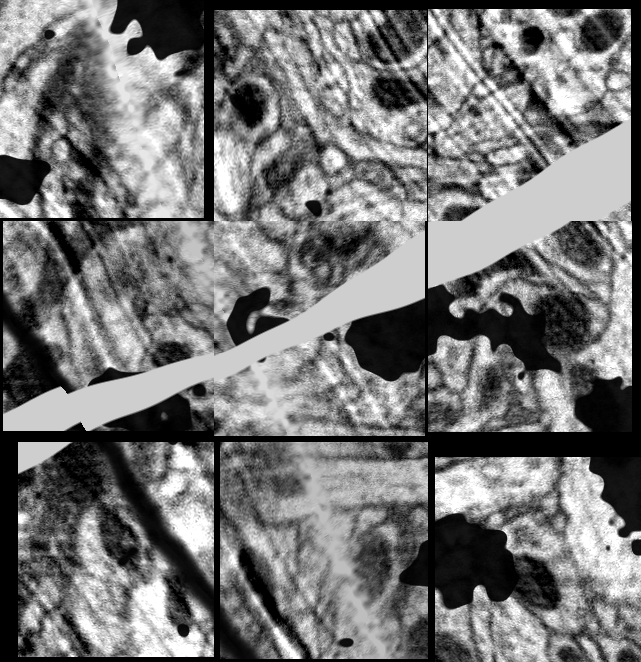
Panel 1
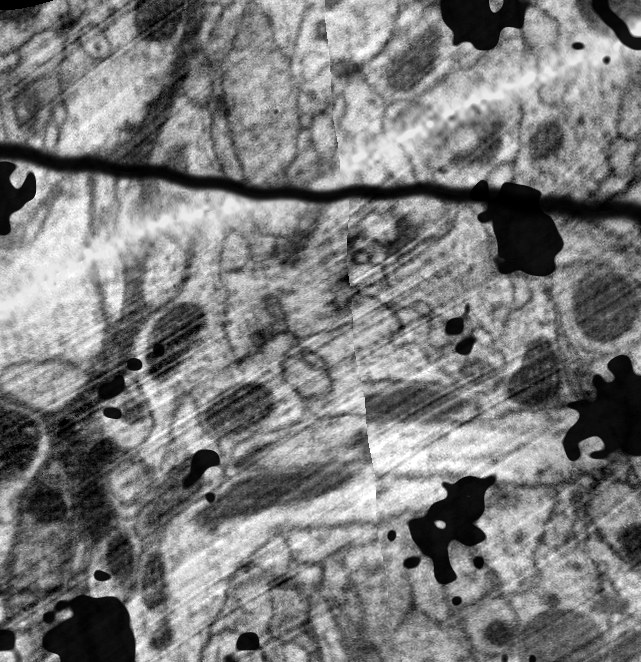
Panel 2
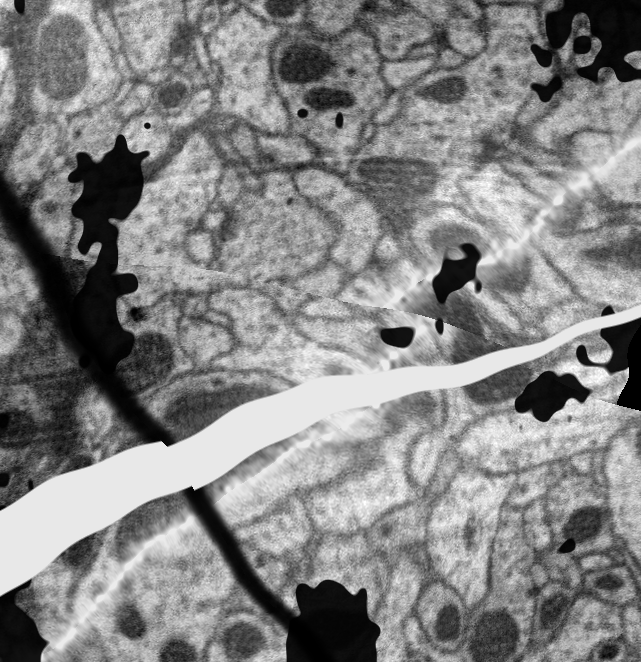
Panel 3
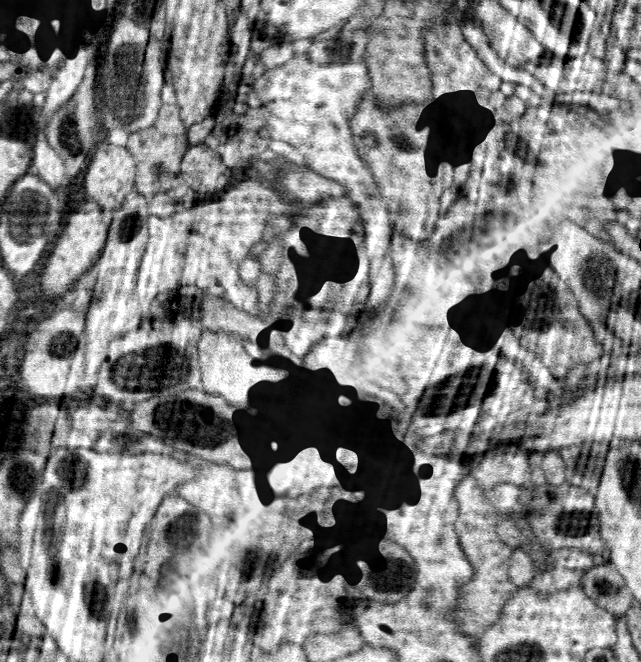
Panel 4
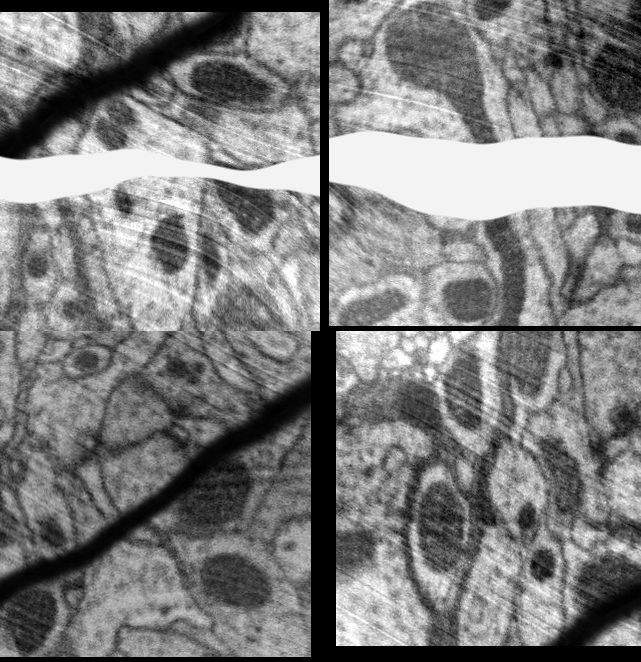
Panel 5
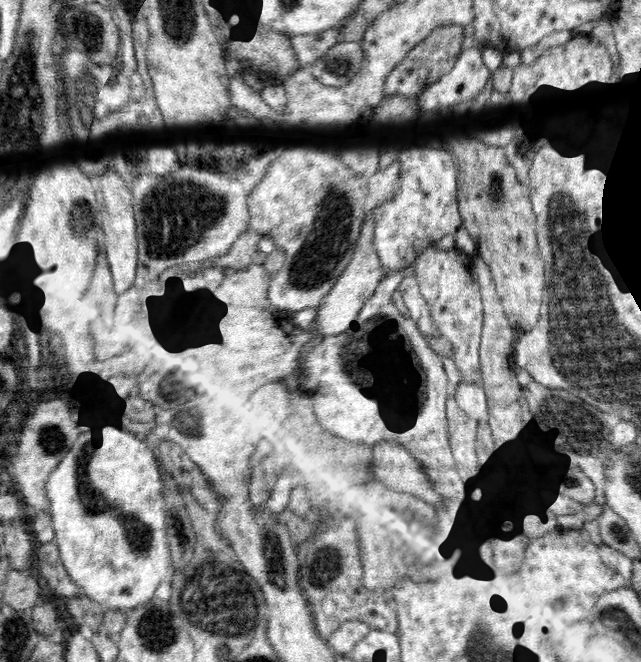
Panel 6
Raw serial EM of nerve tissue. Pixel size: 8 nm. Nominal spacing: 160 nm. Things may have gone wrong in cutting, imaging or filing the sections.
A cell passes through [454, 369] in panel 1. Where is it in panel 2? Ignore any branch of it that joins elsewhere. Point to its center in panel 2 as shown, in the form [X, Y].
[451, 277]

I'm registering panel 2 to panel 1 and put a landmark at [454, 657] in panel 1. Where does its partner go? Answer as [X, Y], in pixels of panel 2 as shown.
[577, 635]

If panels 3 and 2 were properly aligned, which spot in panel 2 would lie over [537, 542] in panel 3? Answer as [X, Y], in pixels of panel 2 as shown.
[607, 558]

